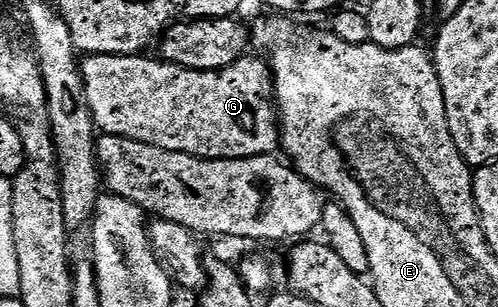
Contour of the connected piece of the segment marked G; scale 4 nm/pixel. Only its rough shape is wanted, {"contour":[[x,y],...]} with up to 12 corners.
{"contour":[[263,58],[79,64],[103,134],[199,159],[277,150]]}

